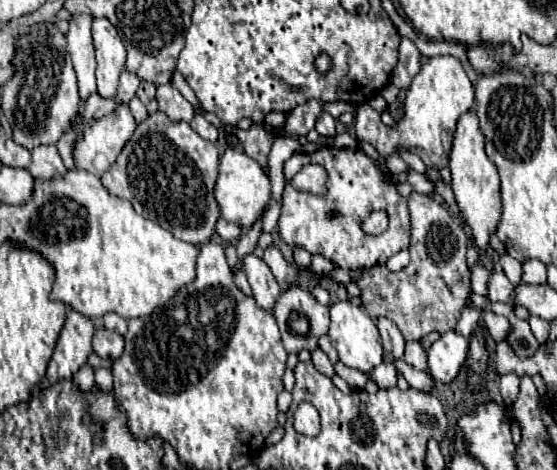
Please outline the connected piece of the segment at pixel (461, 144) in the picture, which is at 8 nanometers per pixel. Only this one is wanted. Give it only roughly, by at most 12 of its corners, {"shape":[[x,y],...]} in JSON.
{"shape":[[475,109],[449,159],[457,205],[487,249],[501,219],[499,173]]}

